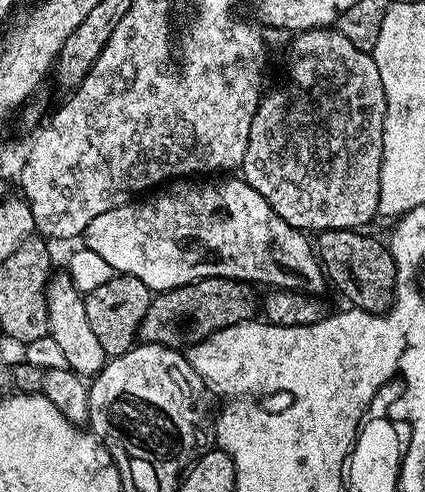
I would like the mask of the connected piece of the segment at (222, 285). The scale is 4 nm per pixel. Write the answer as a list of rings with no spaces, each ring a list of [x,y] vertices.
[[[211,276],[195,280],[189,284],[183,284],[177,288],[171,288],[168,292],[155,293],[146,310],[146,318],[140,323],[139,339],[146,344],[157,344],[177,350],[187,350],[194,344],[202,344],[206,338],[210,338],[218,330],[226,330],[235,324],[247,324],[258,312],[257,289],[253,285],[242,280],[231,280],[221,276]]]

